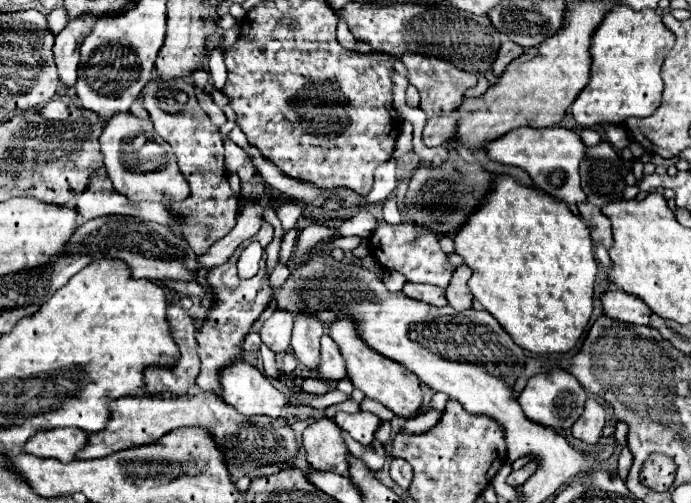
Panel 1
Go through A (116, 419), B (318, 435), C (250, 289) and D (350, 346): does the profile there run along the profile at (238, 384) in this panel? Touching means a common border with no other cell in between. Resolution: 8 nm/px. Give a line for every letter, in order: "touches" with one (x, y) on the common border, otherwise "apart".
A: touches (244, 415)
B: apart
C: touches (220, 371)
D: apart

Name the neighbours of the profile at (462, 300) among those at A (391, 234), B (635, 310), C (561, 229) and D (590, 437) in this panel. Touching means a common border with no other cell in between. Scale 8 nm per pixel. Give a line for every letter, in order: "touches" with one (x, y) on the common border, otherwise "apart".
A: touches (451, 277)
B: apart
C: touches (469, 280)
D: apart

